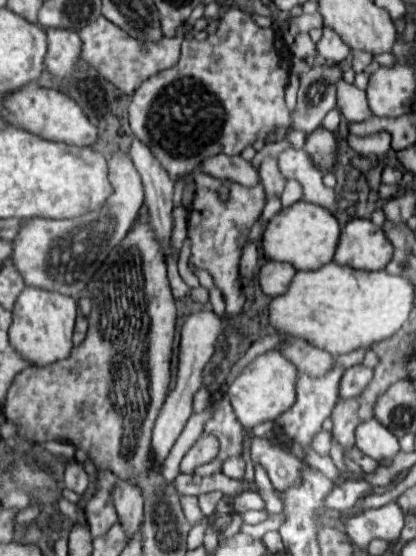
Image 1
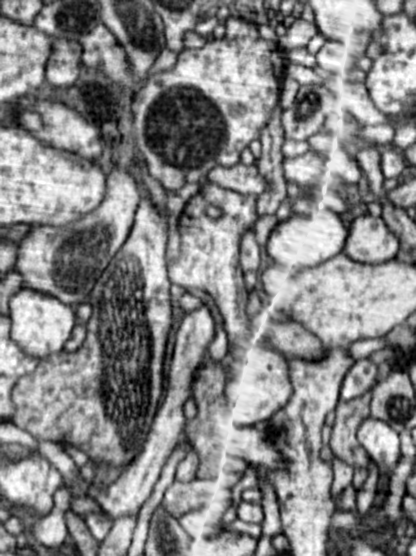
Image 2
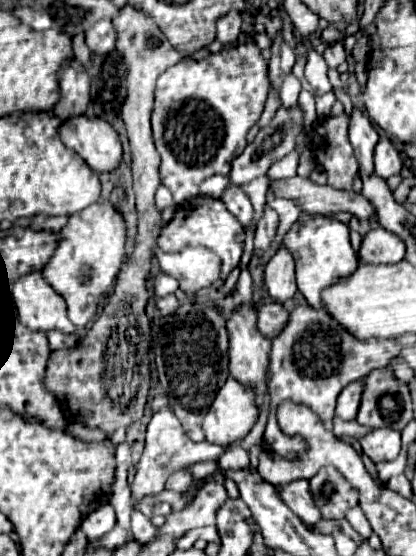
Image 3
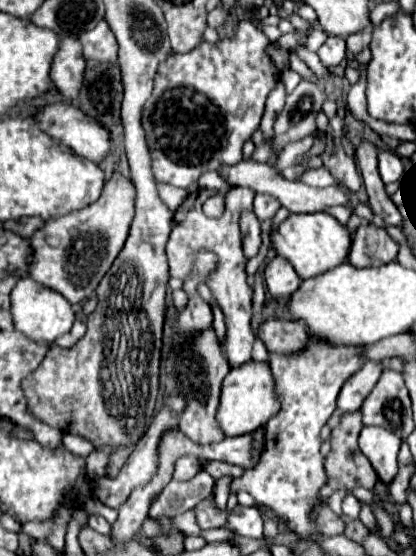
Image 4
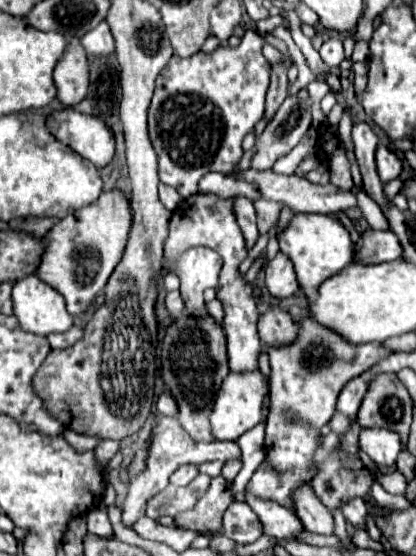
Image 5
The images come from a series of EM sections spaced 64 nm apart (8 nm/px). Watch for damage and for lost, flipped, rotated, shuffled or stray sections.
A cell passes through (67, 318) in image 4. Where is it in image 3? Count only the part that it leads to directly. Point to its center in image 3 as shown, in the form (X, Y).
(38, 306)

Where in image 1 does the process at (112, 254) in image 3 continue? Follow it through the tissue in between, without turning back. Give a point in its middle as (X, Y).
(59, 256)

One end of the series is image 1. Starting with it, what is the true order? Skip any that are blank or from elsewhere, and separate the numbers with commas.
1, 2, 4, 5, 3

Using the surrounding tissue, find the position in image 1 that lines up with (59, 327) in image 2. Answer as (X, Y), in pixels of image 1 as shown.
(60, 322)

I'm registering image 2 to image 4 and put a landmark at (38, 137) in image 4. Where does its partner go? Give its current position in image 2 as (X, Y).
(37, 142)

